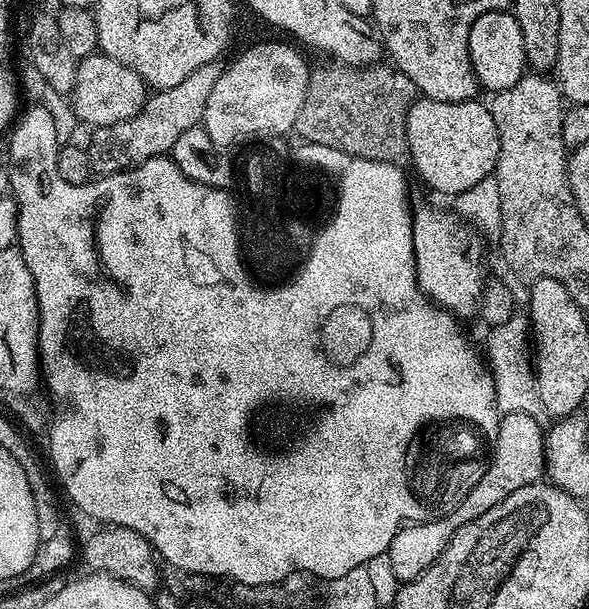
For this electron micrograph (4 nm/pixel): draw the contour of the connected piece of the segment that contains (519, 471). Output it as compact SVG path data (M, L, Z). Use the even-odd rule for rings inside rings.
M504 414L499 420L499 428L495 434L495 452L481 481L477 481L477 485L473 485L473 489L469 489L465 498L445 517L434 519L431 522L406 524L394 535L387 556L395 579L404 583L417 578L440 556L457 529L461 529L481 513L489 513L489 509L493 509L493 505L501 505L501 501L505 501L505 497L509 497L509 493L517 493L517 489L521 489L525 485L540 482L545 475L544 438L544 428L529 414Z

